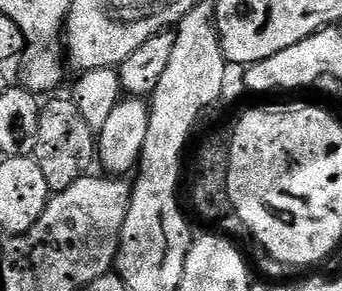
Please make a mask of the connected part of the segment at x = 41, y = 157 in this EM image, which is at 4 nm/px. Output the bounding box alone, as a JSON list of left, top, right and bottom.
[33,99,97,192]

